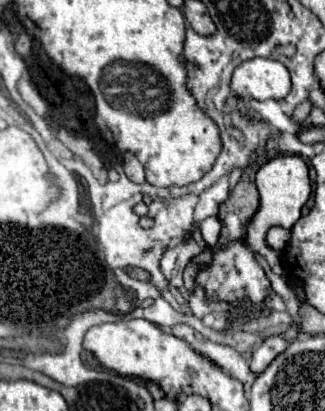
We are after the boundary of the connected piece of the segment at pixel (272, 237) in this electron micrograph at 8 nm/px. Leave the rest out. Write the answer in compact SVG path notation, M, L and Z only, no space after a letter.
M274 226L274 228L270 228L268 234L266 234L266 242L268 242L268 246L272 246L274 250L284 248L284 246L288 244L288 240L290 240L290 230L288 230L288 228L278 228L278 226Z

